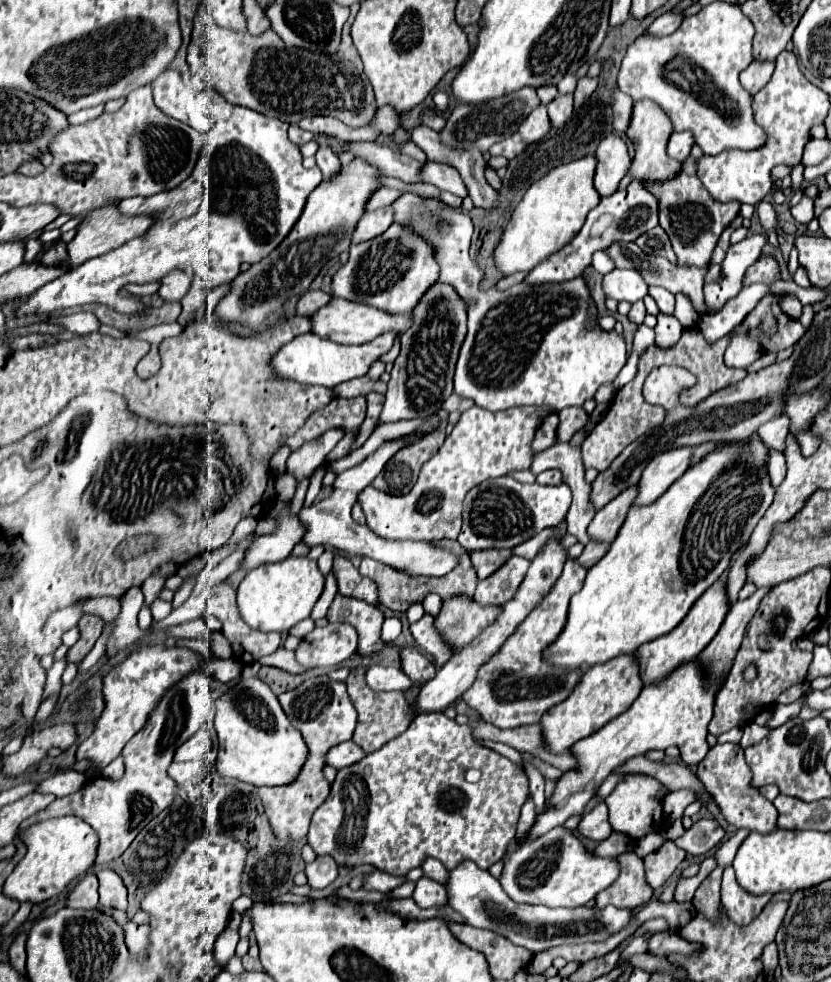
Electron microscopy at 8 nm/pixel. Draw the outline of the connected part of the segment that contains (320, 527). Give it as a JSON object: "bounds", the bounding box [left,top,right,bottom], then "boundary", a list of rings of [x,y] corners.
{"bounds":[300,438,460,578],"boundary":[[[398,438],[398,440],[388,440],[384,442],[376,452],[372,452],[362,464],[350,468],[350,470],[344,470],[336,476],[334,484],[332,484],[332,494],[316,504],[312,504],[310,508],[302,508],[300,510],[300,520],[302,524],[308,528],[306,536],[304,536],[304,544],[308,546],[316,546],[316,544],[322,544],[322,546],[332,546],[334,550],[340,550],[348,556],[368,556],[368,558],[374,558],[390,568],[394,568],[396,572],[402,572],[410,578],[414,576],[446,576],[448,572],[452,572],[460,558],[458,554],[442,548],[442,546],[436,546],[434,542],[410,542],[410,540],[402,540],[402,542],[392,542],[392,540],[384,540],[380,536],[376,536],[374,532],[370,532],[366,526],[360,526],[352,520],[350,516],[350,510],[358,498],[358,494],[372,484],[372,480],[380,474],[380,470],[384,468],[384,464],[398,452],[402,450],[404,446],[408,446],[408,442],[404,438]]]}

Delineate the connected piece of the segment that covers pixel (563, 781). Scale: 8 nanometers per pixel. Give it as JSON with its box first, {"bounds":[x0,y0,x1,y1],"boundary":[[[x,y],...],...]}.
{"bounds":[528,660,720,838],"boundary":[[[698,660],[684,662],[660,682],[644,686],[640,696],[628,710],[570,748],[580,768],[566,772],[558,780],[558,786],[554,790],[554,806],[546,806],[544,814],[536,818],[536,824],[532,826],[528,838],[538,838],[556,826],[562,826],[570,816],[582,814],[606,776],[632,756],[646,754],[648,750],[666,750],[668,746],[678,746],[684,764],[696,766],[698,762],[702,762],[708,752],[706,736],[708,724],[712,720],[712,704],[718,690],[720,684],[710,684],[710,680],[706,680]]]}

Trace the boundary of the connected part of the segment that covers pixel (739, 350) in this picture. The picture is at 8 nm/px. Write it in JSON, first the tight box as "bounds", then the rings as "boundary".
{"bounds":[724,334,762,368],"boundary":[[[736,334],[730,338],[730,346],[724,352],[724,362],[730,368],[746,368],[754,360],[758,360],[760,354],[762,346],[754,338],[748,338],[746,334]]]}

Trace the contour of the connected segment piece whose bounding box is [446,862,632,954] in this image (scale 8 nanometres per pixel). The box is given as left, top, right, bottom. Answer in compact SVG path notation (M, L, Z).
M464 862L462 866L450 872L450 882L446 884L446 890L450 894L448 906L460 912L470 926L492 930L504 938L510 938L512 944L528 948L532 954L562 944L600 942L632 922L632 912L618 910L616 906L606 906L604 910L594 910L594 906L566 910L566 908L516 904L508 898L500 882L488 870L478 870L478 866L474 866L472 862Z

